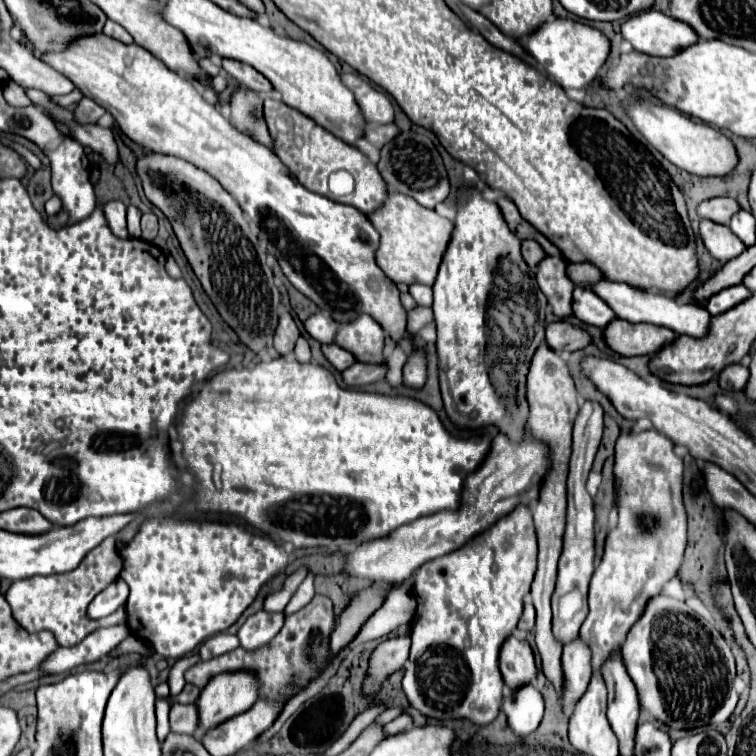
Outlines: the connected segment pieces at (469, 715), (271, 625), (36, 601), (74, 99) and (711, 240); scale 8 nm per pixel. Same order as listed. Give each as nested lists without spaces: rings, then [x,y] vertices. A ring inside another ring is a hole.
[[[522,506],[504,520],[498,520],[488,532],[476,536],[476,540],[464,544],[464,548],[430,560],[420,570],[416,570],[412,592],[416,596],[418,608],[412,620],[412,648],[410,658],[404,664],[402,690],[408,702],[420,714],[440,722],[470,720],[472,724],[490,724],[496,720],[504,702],[504,680],[498,668],[500,648],[504,640],[516,630],[516,624],[522,616],[522,598],[530,592],[537,554],[532,516],[528,508]]]
[[[264,610],[246,618],[246,622],[238,630],[238,638],[244,650],[258,650],[266,646],[282,628],[284,616],[268,614]]]
[[[108,536],[108,540],[104,540],[104,544],[98,544],[92,552],[88,552],[88,556],[72,572],[14,580],[6,592],[6,600],[12,608],[14,620],[22,628],[26,628],[28,632],[50,630],[60,646],[74,646],[96,628],[127,623],[126,607],[120,607],[110,616],[100,620],[90,620],[86,614],[86,608],[94,600],[94,596],[102,592],[108,584],[112,584],[118,578],[120,570],[122,558],[116,550],[116,540],[114,536]]]
[[[74,88],[74,92],[70,92],[68,96],[54,96],[56,104],[62,104],[62,106],[66,106],[66,108],[76,106],[76,104],[78,104],[82,98],[84,98],[84,94],[82,94],[78,88]]]
[[[700,220],[700,234],[708,252],[722,264],[740,256],[740,252],[744,252],[744,248],[746,248],[730,232],[728,226],[720,226],[720,224],[714,224],[710,220]]]

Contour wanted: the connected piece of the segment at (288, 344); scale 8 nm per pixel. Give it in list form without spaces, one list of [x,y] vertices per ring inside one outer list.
[[[288,312],[280,314],[278,328],[276,328],[276,334],[274,334],[274,348],[276,348],[282,356],[292,354],[298,334],[300,334],[300,332],[298,332],[298,326],[296,326],[294,318],[292,318]]]

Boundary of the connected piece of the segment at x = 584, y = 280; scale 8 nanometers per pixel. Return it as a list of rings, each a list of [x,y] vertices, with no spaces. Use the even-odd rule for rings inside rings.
[[[570,262],[566,272],[568,272],[568,278],[570,278],[574,284],[578,284],[578,286],[594,284],[594,282],[598,282],[598,280],[604,278],[604,274],[600,272],[600,268],[596,268],[596,266],[590,264],[590,262],[578,262],[578,264]]]

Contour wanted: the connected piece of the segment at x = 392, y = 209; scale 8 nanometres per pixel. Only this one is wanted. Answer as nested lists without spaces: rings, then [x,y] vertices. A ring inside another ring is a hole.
[[[388,192],[378,210],[366,214],[372,226],[380,232],[380,246],[376,250],[376,264],[392,282],[428,284],[432,286],[438,274],[438,264],[450,240],[454,224],[438,212],[424,208],[412,196]]]

